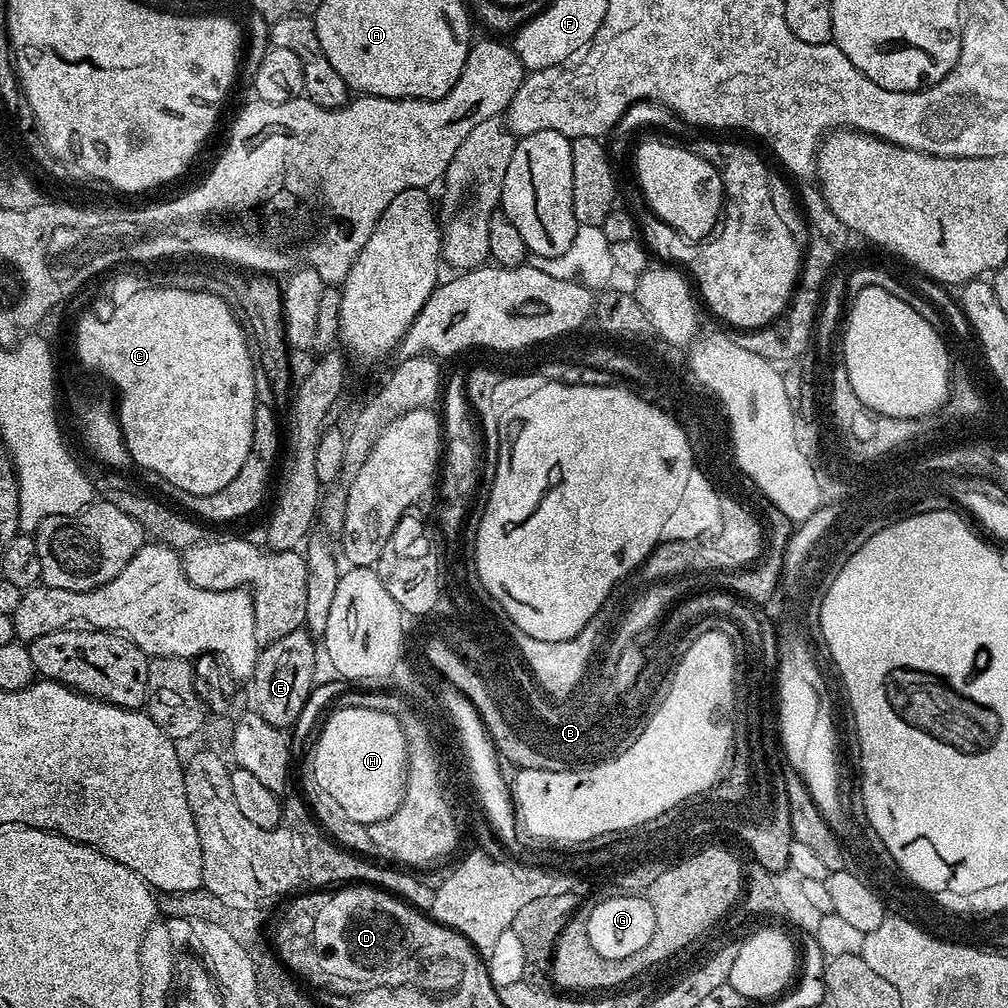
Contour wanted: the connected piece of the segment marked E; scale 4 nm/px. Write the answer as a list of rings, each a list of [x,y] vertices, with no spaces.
[[[307,630],[291,632],[285,634],[284,637],[278,638],[278,642],[273,644],[265,644],[260,649],[260,657],[254,666],[254,674],[250,681],[252,687],[252,700],[254,703],[254,711],[262,718],[266,718],[266,722],[270,722],[270,726],[275,728],[291,729],[290,726],[304,712],[304,707],[308,704],[308,699],[312,696],[312,683],[316,680],[316,648],[318,652],[318,644],[314,641],[313,633]]]

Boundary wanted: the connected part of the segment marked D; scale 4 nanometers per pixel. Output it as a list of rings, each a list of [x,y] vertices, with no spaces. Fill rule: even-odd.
[[[340,886],[335,891],[312,891],[316,892],[300,894],[300,904],[288,900],[292,912],[284,916],[280,934],[274,939],[281,964],[297,977],[306,972],[306,966],[316,958],[316,950],[324,944],[334,948],[336,968],[350,966],[350,972],[374,972],[372,982],[378,984],[408,980],[408,972],[416,972],[416,964],[431,964],[439,955],[468,960],[468,948],[464,948],[467,938],[382,888]]]

